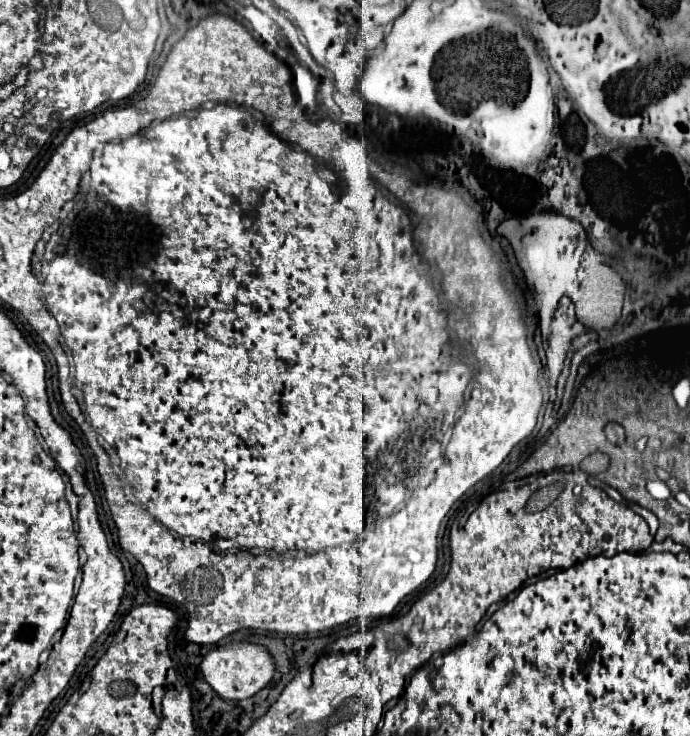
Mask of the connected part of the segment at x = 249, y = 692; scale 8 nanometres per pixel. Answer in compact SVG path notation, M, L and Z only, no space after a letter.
M232 642L230 646L222 646L208 652L208 656L200 664L200 672L202 672L202 678L210 684L210 688L222 700L228 700L228 702L246 700L272 680L274 660L268 654L268 650L262 646L256 646L250 642Z

